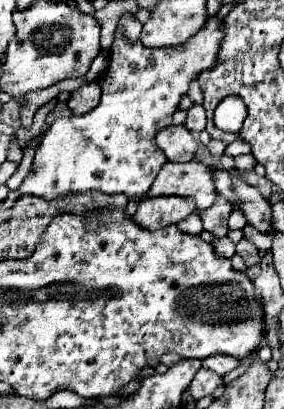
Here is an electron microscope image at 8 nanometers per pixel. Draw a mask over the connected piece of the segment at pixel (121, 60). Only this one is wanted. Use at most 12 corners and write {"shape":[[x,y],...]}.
{"shape":[[116,31],[102,99],[42,135],[18,197],[144,199],[154,143],[224,39]]}

